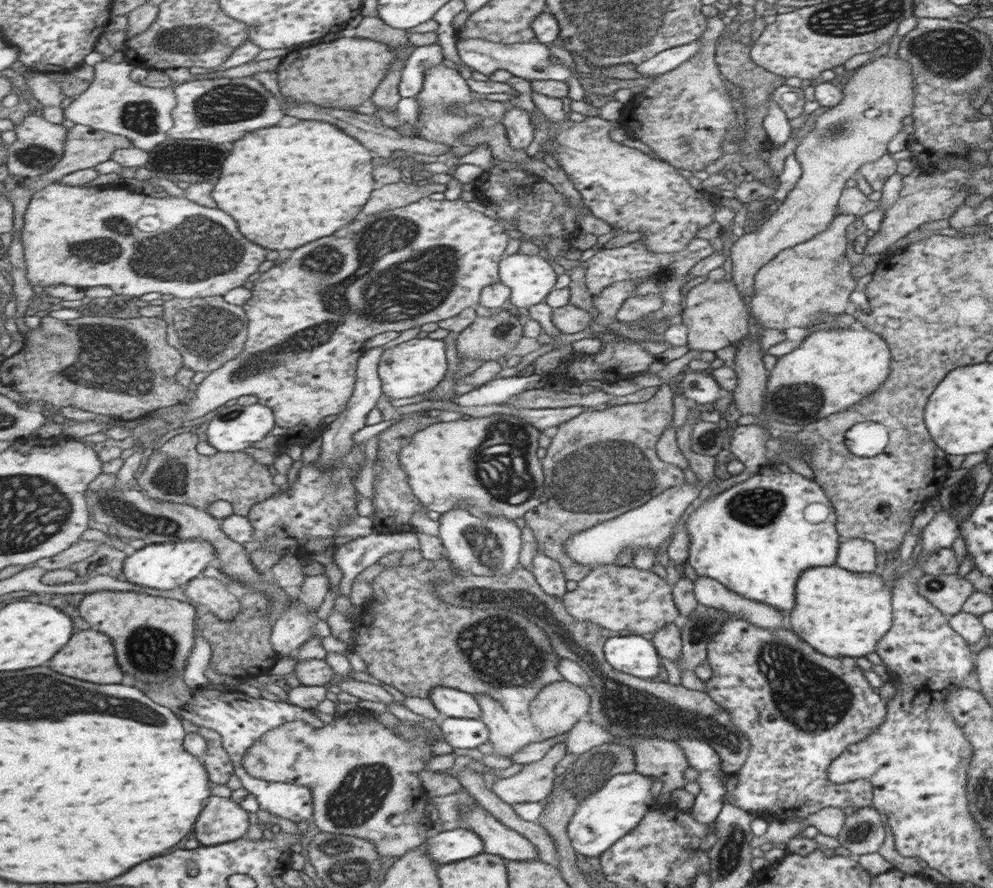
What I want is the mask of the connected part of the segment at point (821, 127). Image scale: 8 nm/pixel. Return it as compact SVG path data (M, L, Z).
M882 52L839 83L841 100L815 117L813 128L797 138L792 154L800 164L801 175L795 186L783 202L773 206L772 213L759 228L745 231L730 247L730 281L737 290L753 296L751 286L761 266L777 253L809 241L828 228L834 218L833 212L839 206L838 198L845 181L853 178L861 166L884 156L887 143L903 128L901 120L912 112L914 78L910 69L907 62L898 57L888 58Z

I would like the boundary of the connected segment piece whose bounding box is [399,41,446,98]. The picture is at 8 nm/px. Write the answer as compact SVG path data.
M442 44L417 47L403 69L399 94L402 98L416 97L424 87L426 70L443 65L445 54Z

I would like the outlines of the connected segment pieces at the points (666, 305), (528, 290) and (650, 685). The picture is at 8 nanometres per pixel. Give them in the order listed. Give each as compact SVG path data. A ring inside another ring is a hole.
M695 237L690 240L690 244L686 248L677 252L653 252L652 250L647 250L647 247L638 241L613 249L601 248L593 257L585 261L587 268L584 272L584 282L587 290L593 297L600 293L601 289L614 282L633 281L636 284L636 288L630 292L630 296L660 294L662 298L660 310L645 316L644 320L661 320L666 318L672 322L680 321L679 314L682 308L679 305L679 302L681 302L679 297L681 292L679 289L683 288L689 279L692 279L692 276L688 276L688 274L692 273L693 266L713 253L714 249L707 240Z
M513 253L504 255L498 265L498 280L507 285L510 290L508 299L516 307L543 303L557 275L539 256Z
M517 564L509 574L495 577L455 574L453 580L442 580L433 587L435 595L445 603L465 608L504 608L523 615L544 630L552 651L560 659L576 662L591 679L594 710L589 711L589 720L608 732L612 738L609 742L628 736L654 736L667 741L688 736L708 743L720 758L720 772L727 775L736 773L746 759L750 745L747 737L732 725L726 711L721 710L706 691L689 690L667 681L639 679L614 670L604 659L602 644L616 634L569 616L561 597L545 594L529 569Z

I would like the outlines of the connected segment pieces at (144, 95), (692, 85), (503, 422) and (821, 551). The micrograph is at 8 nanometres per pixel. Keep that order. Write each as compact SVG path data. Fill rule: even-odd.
M101 61L95 65L92 85L65 108L65 116L75 124L92 126L116 135L123 135L132 140L135 147L149 151L149 162L159 168L148 169L156 177L164 177L164 171L169 170L169 154L172 154L173 138L168 138L168 133L175 126L173 111L178 105L176 86L189 81L195 81L196 76L190 70L182 67L173 70L176 82L172 85L155 88L142 85L131 80L129 72L132 66L122 62L111 64ZM166 165L166 167L164 167ZM161 166L161 167L160 167Z
M718 15L709 17L706 30L699 38L699 51L681 66L653 77L652 81L641 92L633 95L629 102L622 106L617 126L624 129L628 137L640 140L657 156L681 170L703 170L707 164L723 156L723 146L727 128L735 126L735 103L728 90L723 86L723 78L715 64L716 38L723 34L726 20Z
M513 415L437 422L419 431L411 444L401 449L399 460L427 510L442 515L462 504L481 518L493 514L512 521L547 499L542 461L536 456L540 433Z
M795 472L755 473L745 481L710 496L689 514L685 533L689 537L685 560L698 576L712 578L745 598L773 605L787 614L794 605L794 584L801 570L831 566L837 550L837 512L831 508L824 490L811 478Z

